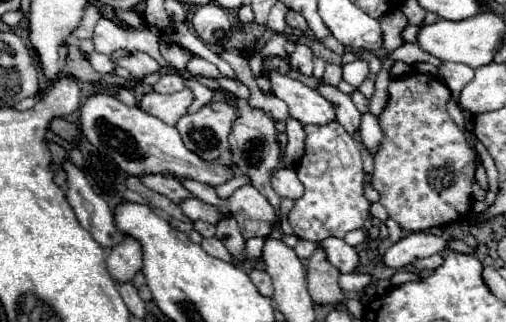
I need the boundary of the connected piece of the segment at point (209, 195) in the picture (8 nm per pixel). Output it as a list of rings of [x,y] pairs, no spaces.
[[[181,180],[181,184],[199,200],[207,202],[207,204],[213,204],[217,206],[223,214],[229,214],[229,210],[225,208],[225,200],[221,200],[217,194],[215,194],[215,188],[213,186],[207,186],[207,184],[201,184],[201,182],[195,182],[195,180]]]

